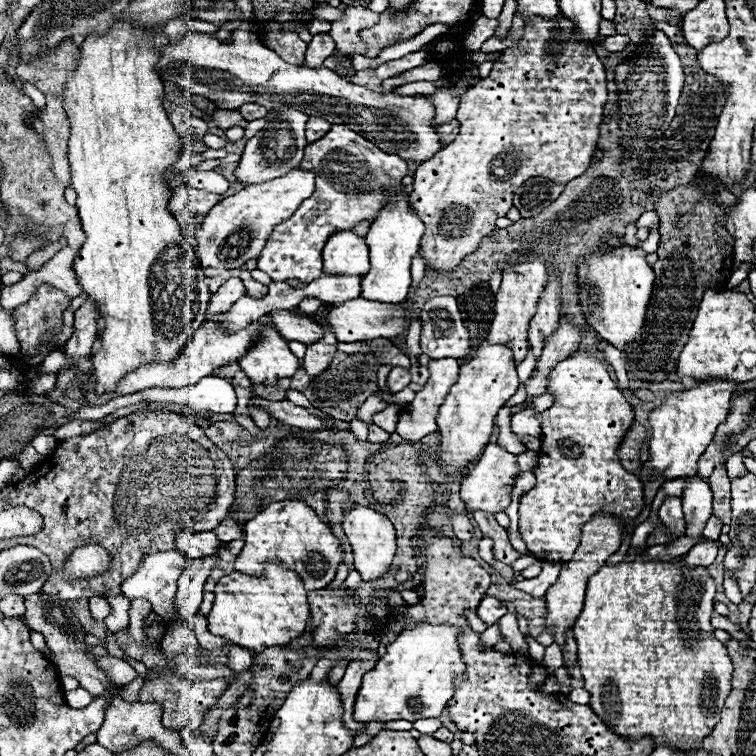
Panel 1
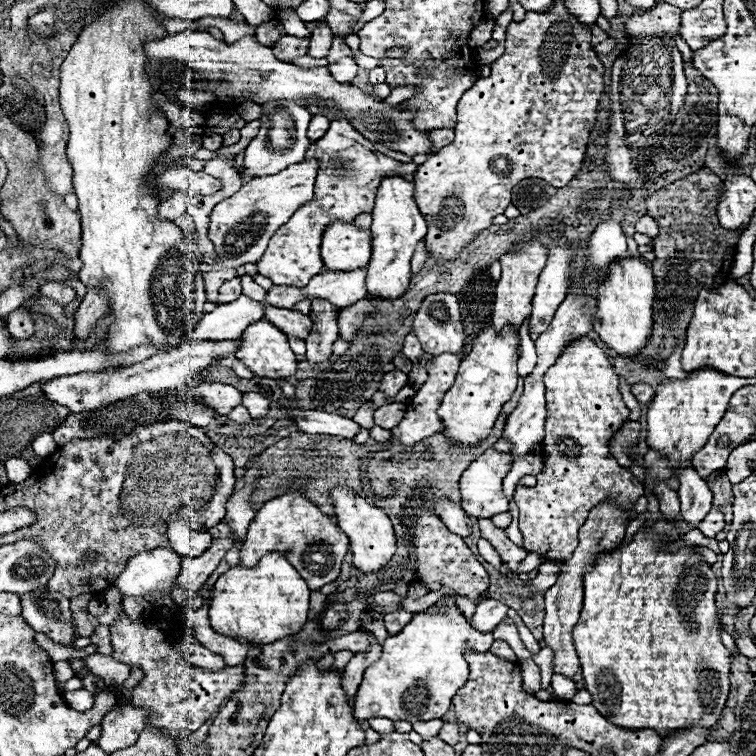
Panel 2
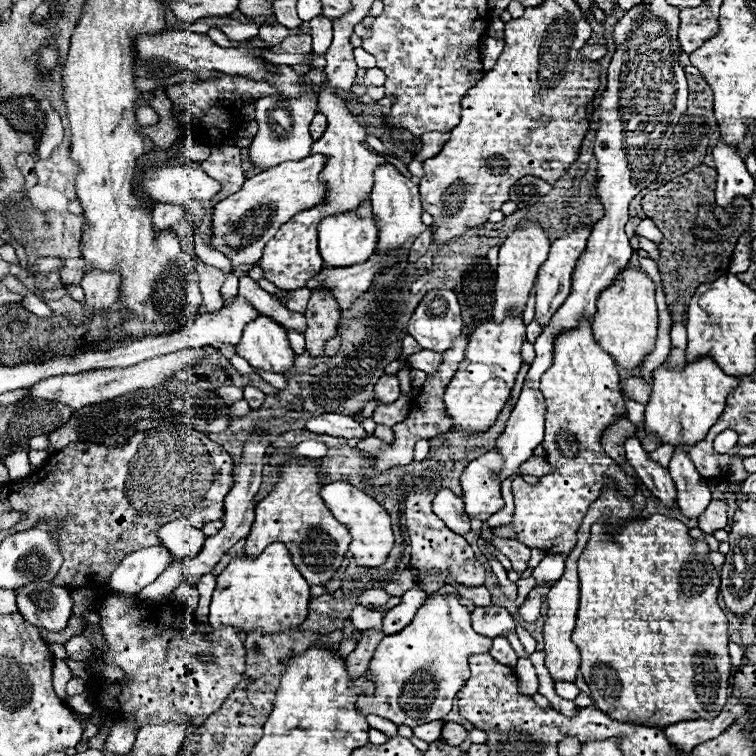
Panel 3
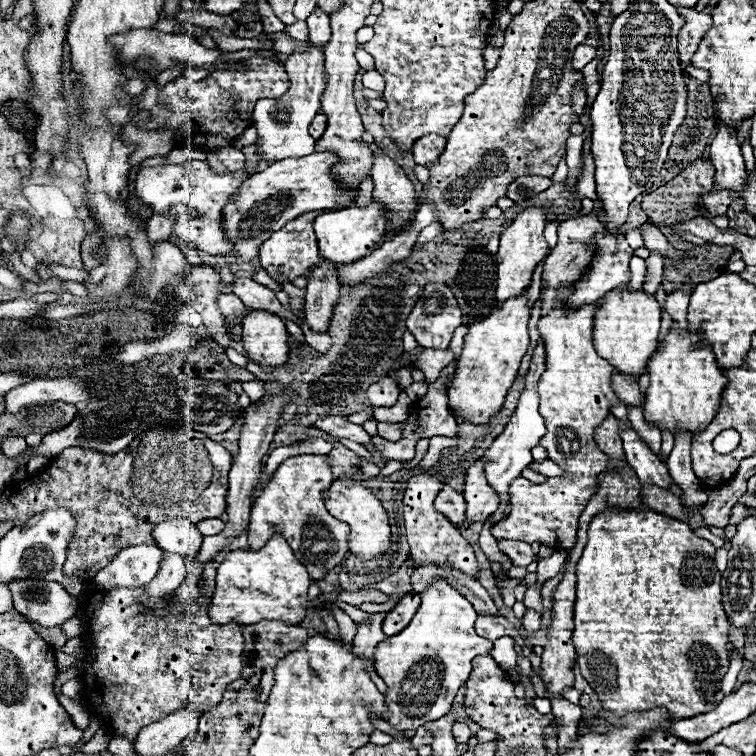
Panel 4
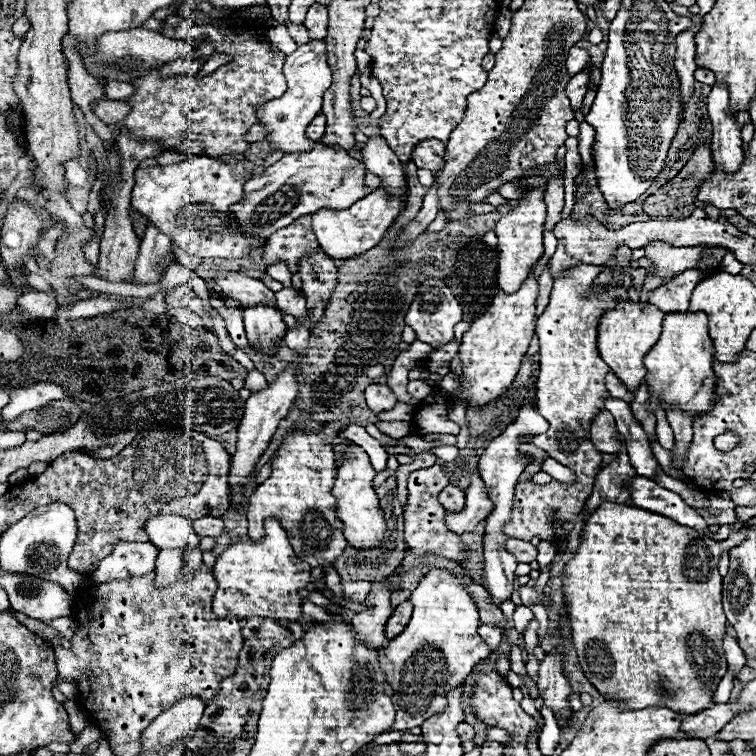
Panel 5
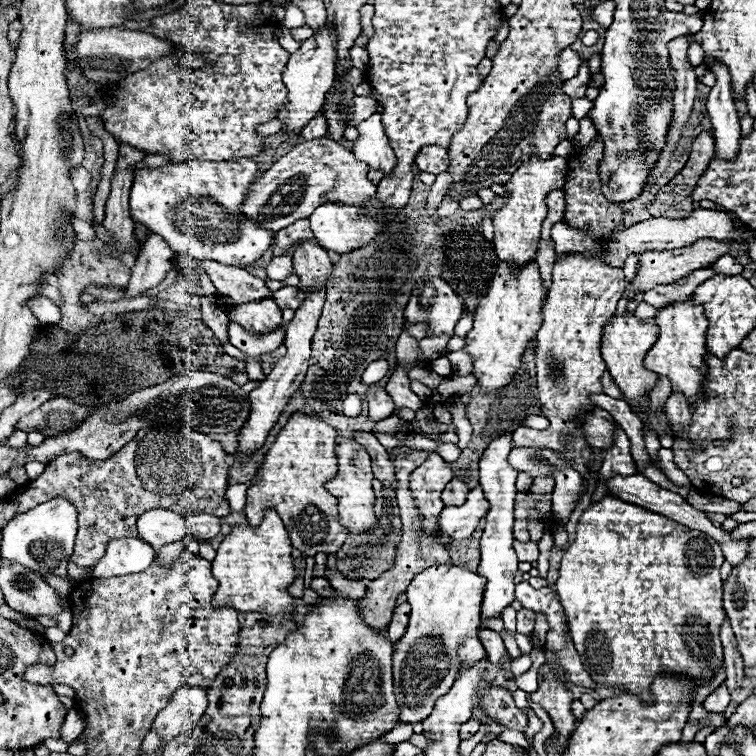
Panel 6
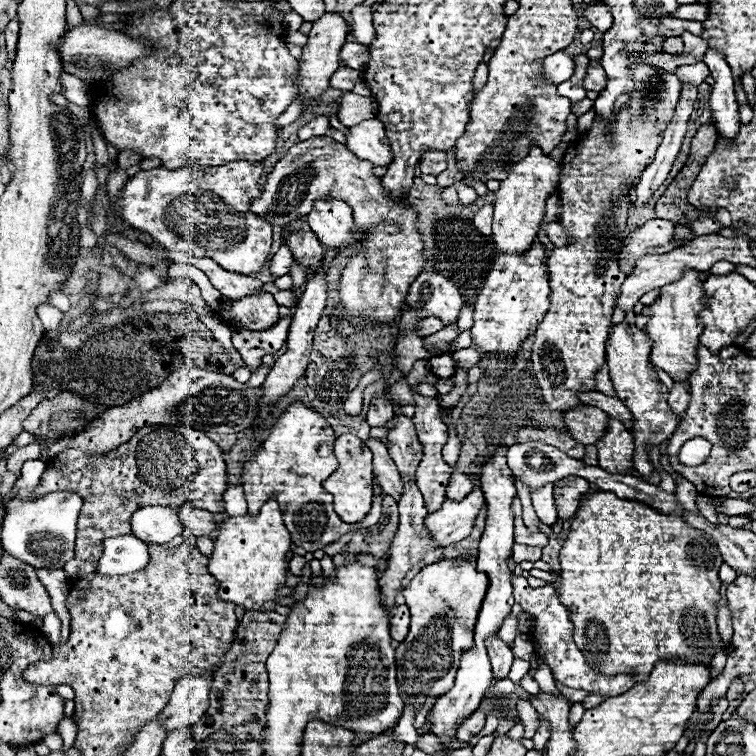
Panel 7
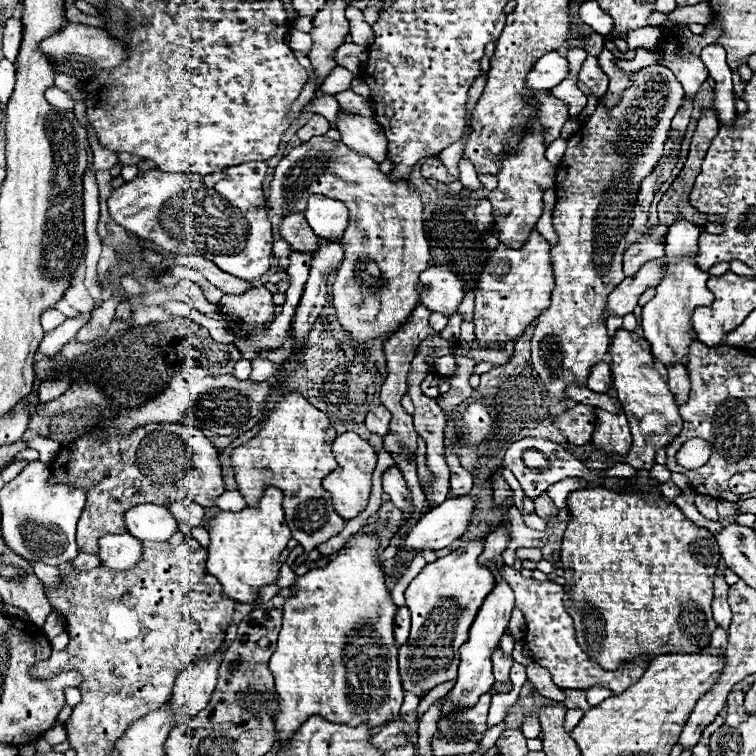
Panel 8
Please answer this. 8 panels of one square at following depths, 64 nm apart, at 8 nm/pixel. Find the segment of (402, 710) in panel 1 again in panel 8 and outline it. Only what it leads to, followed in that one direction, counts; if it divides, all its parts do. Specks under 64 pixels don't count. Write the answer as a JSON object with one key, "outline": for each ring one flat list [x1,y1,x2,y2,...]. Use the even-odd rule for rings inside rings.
{"outline":[[482,538,468,542,466,548,430,562,406,588,406,606,412,612,412,632,398,650,398,666,402,688,416,696,428,694,432,688,456,680,458,650,468,642,468,632,484,598,494,588,494,576,486,566,478,564]]}

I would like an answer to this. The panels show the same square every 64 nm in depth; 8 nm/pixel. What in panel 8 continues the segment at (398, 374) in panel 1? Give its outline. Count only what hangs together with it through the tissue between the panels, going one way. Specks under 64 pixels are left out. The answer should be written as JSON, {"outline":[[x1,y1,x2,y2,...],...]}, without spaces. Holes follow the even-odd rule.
{"outline":[[382,404,374,406,368,416,366,416,366,426,370,432,376,432,380,436,386,436,388,434,388,424,392,420,392,414,390,410,386,410]]}

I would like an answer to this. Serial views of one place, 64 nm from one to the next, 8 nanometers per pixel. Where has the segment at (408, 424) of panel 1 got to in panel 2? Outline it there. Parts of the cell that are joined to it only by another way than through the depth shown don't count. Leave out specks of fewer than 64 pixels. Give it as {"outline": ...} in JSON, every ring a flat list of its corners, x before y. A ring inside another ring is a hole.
{"outline":[[442,354,442,356,436,356,432,360,428,360,428,380,426,384,416,392,416,396,412,398,412,402,408,404,408,410,404,414,404,418,400,420,400,424,394,428,394,436,398,438,398,442,406,444,406,446,414,446,416,442,436,434,436,432,442,432,442,422,436,414,438,406,442,404,442,398,444,394,448,392,448,388,454,384,456,380,456,372,458,372,458,366,462,362,464,354]]}

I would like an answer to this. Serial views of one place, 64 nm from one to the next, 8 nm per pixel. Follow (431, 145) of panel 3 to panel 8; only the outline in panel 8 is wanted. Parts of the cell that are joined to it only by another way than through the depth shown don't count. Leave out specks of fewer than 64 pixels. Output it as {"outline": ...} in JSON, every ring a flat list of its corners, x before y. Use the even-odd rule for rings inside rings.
{"outline":[[438,156,426,158,426,162,422,164,422,176,424,176,424,178,436,178,438,182,444,182,444,184,450,184,450,182,456,180,454,176,448,174,446,166,442,164,442,160,440,160]]}

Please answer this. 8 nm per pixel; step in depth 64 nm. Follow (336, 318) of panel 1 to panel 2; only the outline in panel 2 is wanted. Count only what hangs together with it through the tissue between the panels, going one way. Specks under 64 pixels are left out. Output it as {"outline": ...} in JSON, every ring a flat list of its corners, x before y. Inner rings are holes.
{"outline":[[362,298,346,308,338,310,338,328,340,328,340,338,350,342,358,332,364,328,364,320,374,314,374,306,368,298]]}

